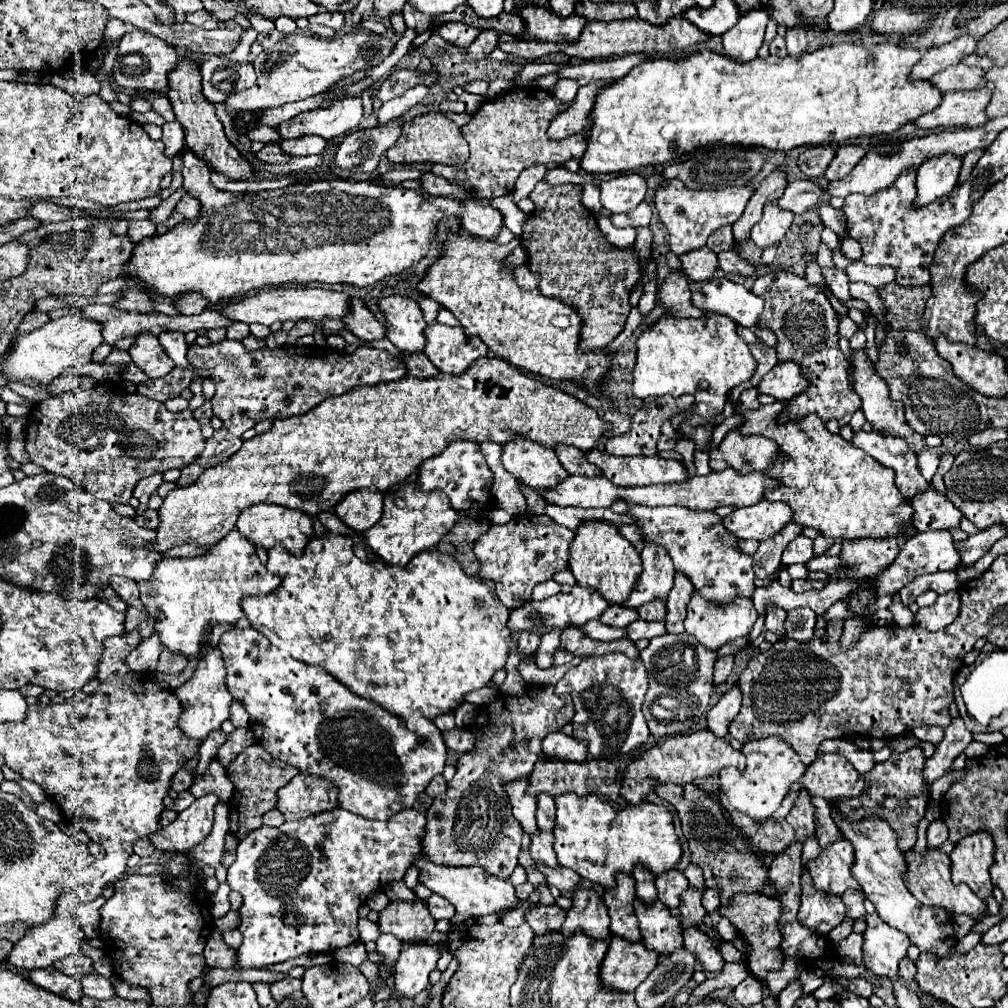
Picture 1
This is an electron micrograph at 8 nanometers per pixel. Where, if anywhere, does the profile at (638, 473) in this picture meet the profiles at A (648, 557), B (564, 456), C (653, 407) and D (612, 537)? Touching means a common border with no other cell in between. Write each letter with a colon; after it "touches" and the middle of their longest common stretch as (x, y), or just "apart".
A: apart
B: touches (592, 463)
C: touches (629, 455)
D: apart

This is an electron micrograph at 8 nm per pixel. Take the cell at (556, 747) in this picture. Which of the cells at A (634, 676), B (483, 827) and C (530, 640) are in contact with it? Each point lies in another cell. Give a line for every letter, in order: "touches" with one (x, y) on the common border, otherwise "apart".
A: touches (584, 741)
B: touches (545, 737)
C: apart

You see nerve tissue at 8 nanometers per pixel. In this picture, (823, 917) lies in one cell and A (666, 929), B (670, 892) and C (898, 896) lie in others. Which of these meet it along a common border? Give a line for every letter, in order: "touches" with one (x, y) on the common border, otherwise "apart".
A: apart
B: apart
C: apart

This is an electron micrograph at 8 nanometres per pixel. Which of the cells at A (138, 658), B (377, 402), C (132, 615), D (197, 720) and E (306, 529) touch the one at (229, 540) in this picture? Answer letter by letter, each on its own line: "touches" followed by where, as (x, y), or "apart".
A: touches (159, 638)
B: touches (221, 538)
C: touches (152, 619)
D: touches (200, 646)
E: touches (245, 536)

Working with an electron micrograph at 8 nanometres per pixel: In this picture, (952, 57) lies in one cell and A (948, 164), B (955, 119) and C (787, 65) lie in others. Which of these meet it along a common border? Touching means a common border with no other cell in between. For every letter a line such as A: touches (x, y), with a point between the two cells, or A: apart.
A: apart
B: apart
C: touches (911, 71)

